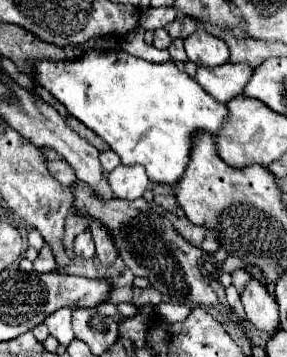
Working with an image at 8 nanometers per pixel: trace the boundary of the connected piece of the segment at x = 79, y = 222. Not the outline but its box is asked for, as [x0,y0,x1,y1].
[64,217,88,251]

